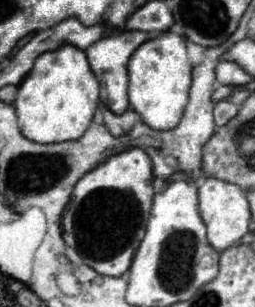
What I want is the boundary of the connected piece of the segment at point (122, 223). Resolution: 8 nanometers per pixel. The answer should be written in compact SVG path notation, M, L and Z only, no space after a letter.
M128 149L106 159L76 183L70 203L62 213L64 241L100 275L120 277L130 269L132 257L146 231L154 197L152 181L150 157L142 149Z

